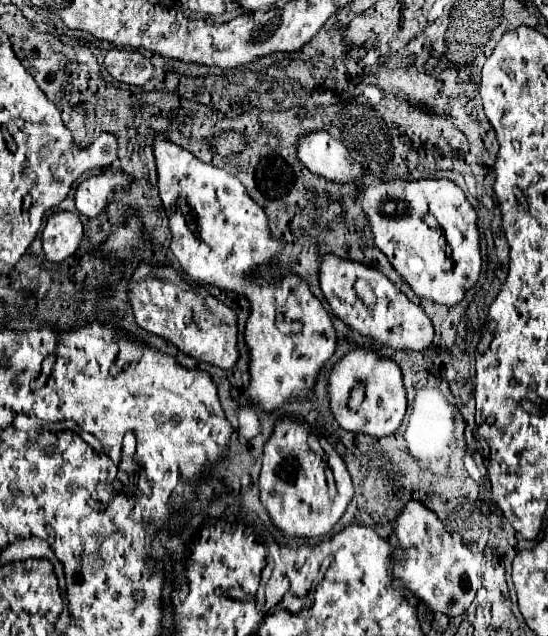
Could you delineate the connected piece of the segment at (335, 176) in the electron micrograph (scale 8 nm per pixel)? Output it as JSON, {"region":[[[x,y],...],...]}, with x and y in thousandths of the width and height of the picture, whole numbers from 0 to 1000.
{"region":[[[564,208],[542,220],[546,252],[578,277],[611,286],[655,283],[662,261],[648,255],[633,233],[597,208]]]}

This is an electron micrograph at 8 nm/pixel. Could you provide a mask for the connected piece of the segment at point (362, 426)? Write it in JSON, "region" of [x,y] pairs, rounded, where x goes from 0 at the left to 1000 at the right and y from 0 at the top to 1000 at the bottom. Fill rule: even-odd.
{"region":[[[655,547],[637,553],[626,566],[619,566],[597,585],[597,594],[600,594],[600,629],[604,629],[608,654],[630,676],[648,682],[655,679],[673,682],[684,689],[714,686],[724,679],[739,654],[743,626],[739,626],[739,610],[732,597],[732,582],[717,566],[692,563],[684,553],[670,553]],[[651,604],[662,604],[666,610],[666,632],[651,645],[644,645],[637,642],[637,629],[641,629],[641,613]]]}

